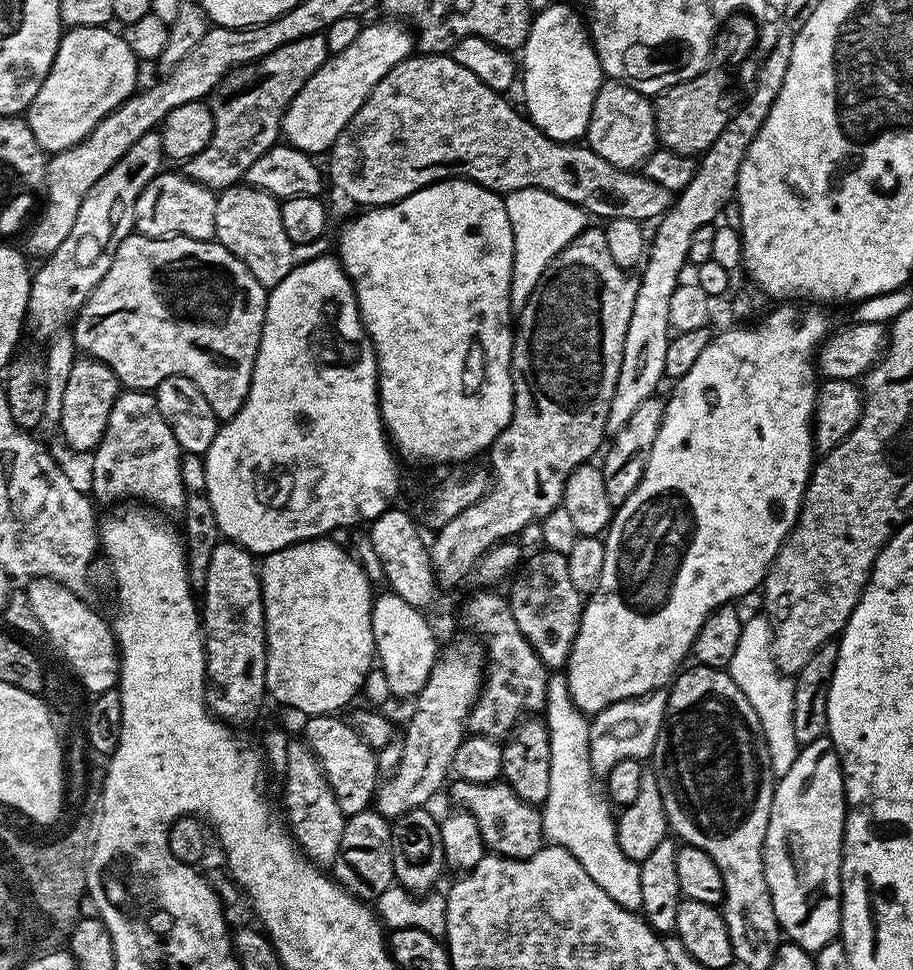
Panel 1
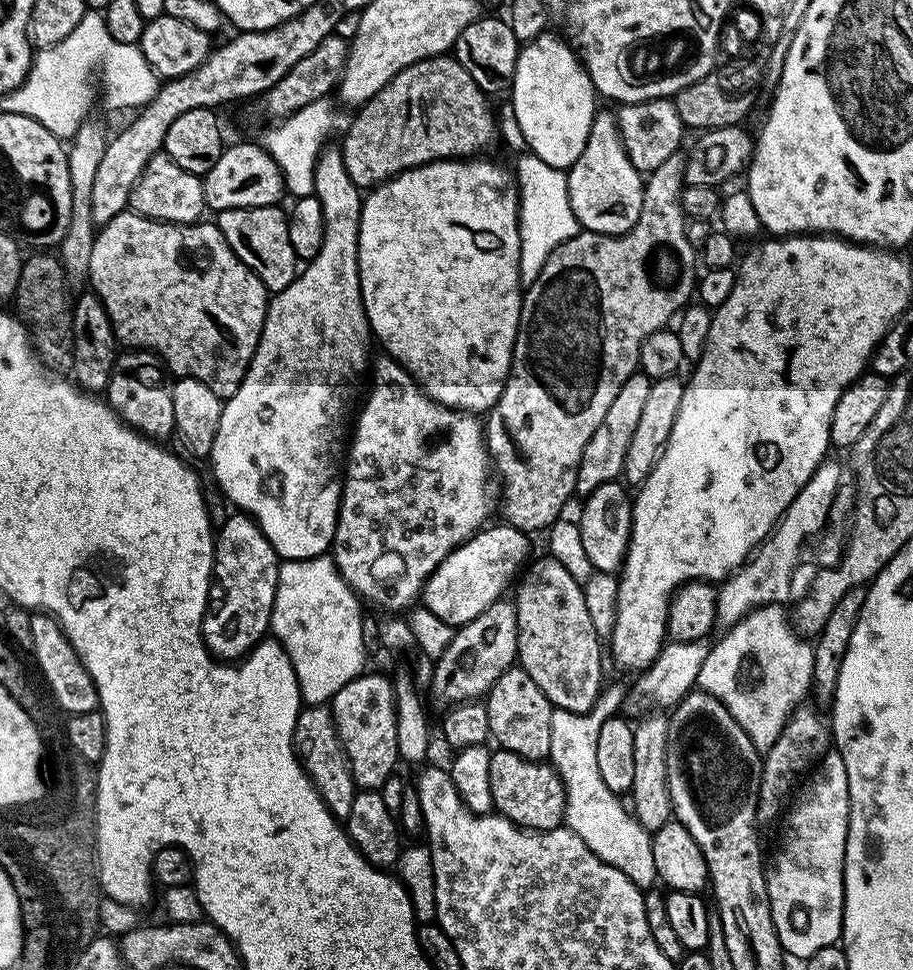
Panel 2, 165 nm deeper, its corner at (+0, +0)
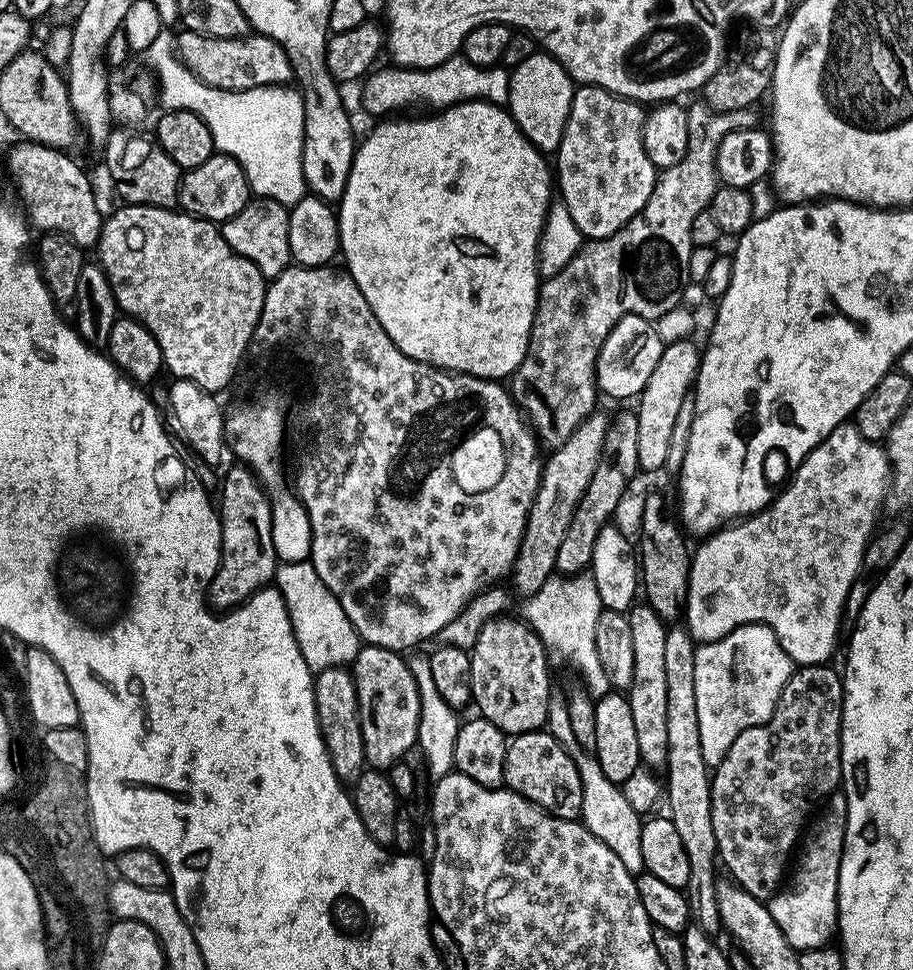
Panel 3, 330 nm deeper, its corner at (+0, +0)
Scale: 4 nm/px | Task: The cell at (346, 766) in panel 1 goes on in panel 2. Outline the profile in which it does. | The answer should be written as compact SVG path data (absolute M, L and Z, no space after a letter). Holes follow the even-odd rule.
M361 674L346 682L330 701L332 717L348 756L352 778L360 790L379 790L397 771L400 760L393 681L387 676Z

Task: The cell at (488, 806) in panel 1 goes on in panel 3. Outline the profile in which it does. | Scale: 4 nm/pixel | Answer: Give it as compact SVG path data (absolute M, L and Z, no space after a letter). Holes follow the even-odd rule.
M551 731L524 732L509 739L504 767L504 784L529 804L536 804L563 820L580 820L582 778L572 754L559 744Z

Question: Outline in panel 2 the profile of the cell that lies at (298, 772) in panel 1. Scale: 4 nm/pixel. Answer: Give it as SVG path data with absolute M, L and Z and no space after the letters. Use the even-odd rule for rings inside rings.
M309 704L301 707L292 742L296 757L304 767L304 772L311 778L312 785L316 787L316 793L322 798L324 805L332 811L337 820L347 821L358 789L352 778L352 769L348 766L348 756L344 753L344 744L340 741L331 707L328 704Z

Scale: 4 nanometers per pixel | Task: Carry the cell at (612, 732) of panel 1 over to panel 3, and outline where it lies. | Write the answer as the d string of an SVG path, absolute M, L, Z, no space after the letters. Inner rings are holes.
M845 422L839 424L833 432L816 445L814 451L802 461L791 473L790 479L783 485L782 491L767 504L761 512L752 516L745 516L727 526L719 528L712 535L703 537L700 544L695 545L688 565L688 603L686 605L686 627L693 640L707 642L717 640L726 634L730 634L733 628L739 628L742 624L768 624L774 630L781 646L791 657L793 665L807 666L810 664L828 664L831 661L832 651L840 640L840 623L845 623L844 607L846 598L850 594L850 586L854 586L857 576L860 574L862 558L868 548L868 542L877 531L876 515L880 507L886 504L886 497L890 492L890 465L887 451L877 441L862 438L862 434L855 423Z

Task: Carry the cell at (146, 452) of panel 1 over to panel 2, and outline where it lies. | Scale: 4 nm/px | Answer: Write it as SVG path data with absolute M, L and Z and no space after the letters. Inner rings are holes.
M128 348L116 357L106 389L106 399L125 424L149 440L164 442L168 435L176 432L172 385L164 361L155 352L146 348Z

